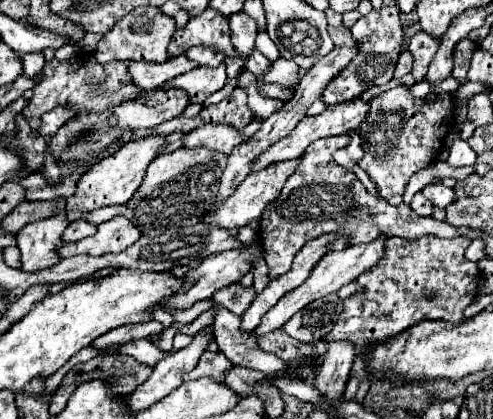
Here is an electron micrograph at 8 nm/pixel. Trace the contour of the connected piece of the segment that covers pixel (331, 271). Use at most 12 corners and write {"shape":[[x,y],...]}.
{"shape":[[387,236],[327,252],[307,282],[273,306],[255,334],[355,282],[385,256]]}

